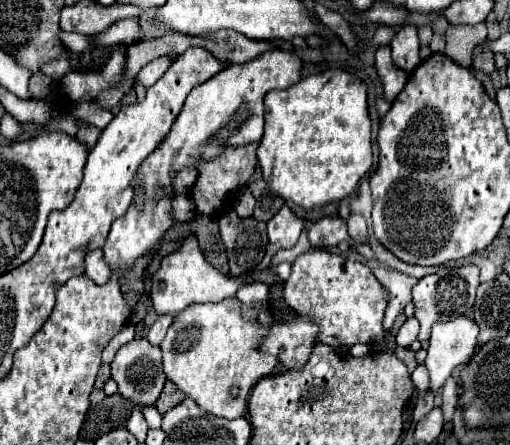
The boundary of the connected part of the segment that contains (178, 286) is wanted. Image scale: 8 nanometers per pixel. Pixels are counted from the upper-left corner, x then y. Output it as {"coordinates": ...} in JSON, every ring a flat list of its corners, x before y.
{"coordinates":[[190,232,178,250,174,250,172,254,168,254,160,260,160,268,152,276,152,292,150,292,152,308,158,314,178,314,194,302,220,302,224,298,234,296,236,290,245,284,248,275,247,272,240,278,222,276,216,268,212,268,206,262,206,258,202,256,202,250,198,246,196,234]]}

